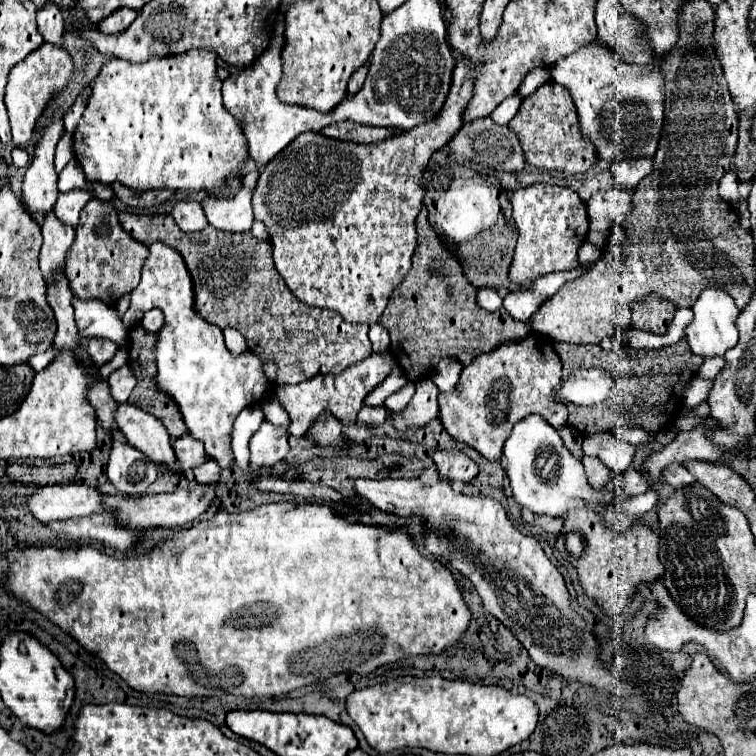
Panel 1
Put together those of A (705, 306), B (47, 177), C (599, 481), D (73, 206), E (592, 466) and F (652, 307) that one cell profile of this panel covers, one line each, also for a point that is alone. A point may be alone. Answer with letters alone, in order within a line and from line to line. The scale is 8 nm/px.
A
B
C E
D
F

